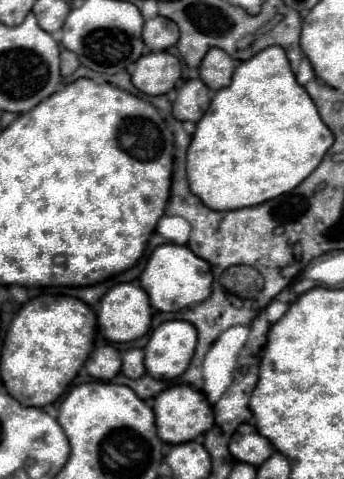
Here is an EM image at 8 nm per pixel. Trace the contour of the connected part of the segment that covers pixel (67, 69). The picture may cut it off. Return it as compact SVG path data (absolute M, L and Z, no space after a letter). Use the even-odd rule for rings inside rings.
M62 50L62 76L70 76L78 66L78 56L70 54L70 50Z

